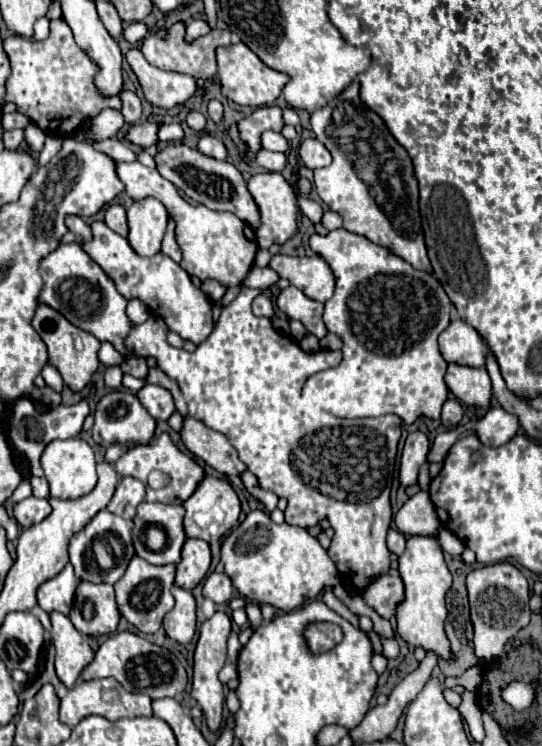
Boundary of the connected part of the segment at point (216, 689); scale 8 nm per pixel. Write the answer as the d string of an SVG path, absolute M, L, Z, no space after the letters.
M216 612L210 620L206 620L200 626L200 638L196 644L194 652L194 680L192 680L192 698L202 706L202 712L208 720L210 730L218 730L222 724L222 708L224 708L224 689L223 684L218 680L218 672L222 670L226 662L226 642L232 630L232 622L228 614Z

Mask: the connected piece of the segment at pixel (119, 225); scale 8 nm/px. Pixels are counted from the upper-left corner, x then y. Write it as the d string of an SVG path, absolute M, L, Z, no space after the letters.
M112 204L106 210L106 220L104 220L114 232L118 232L120 236L128 236L128 224L126 224L126 210L118 204Z

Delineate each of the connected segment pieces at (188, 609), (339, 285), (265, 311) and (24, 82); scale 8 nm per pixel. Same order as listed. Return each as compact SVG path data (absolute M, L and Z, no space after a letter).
M180 586L172 588L172 596L176 598L176 606L164 616L164 630L172 640L186 644L196 632L196 602L192 592Z
M344 228L332 230L326 236L314 234L310 248L320 254L336 276L334 296L326 302L324 322L330 332L338 334L344 342L344 360L330 370L314 374L304 384L302 396L338 418L370 418L382 414L396 414L406 424L412 424L420 416L438 420L442 404L448 398L448 386L444 382L446 360L438 350L438 334L450 324L452 302L446 296L442 284L420 270L414 270L402 258L388 254L382 246L360 238Z
M258 294L258 296L254 298L254 302L252 302L252 312L254 312L256 316L272 318L272 316L274 316L274 306L272 306L272 302L270 302L268 296Z
M52 20L50 36L42 42L8 36L4 40L4 50L12 68L6 82L6 102L14 102L18 110L46 134L56 134L60 138L68 136L100 110L122 108L120 98L100 98L100 94L96 94L96 86L92 86L96 66L92 66L92 60L78 48L72 30L64 20Z

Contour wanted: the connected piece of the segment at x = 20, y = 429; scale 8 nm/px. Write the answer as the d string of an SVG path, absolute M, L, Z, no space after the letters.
M20 398L12 404L12 410L10 410L10 418L8 418L8 440L10 444L20 450L26 458L28 458L30 472L32 476L42 476L42 466L40 466L40 454L44 452L46 444L56 440L56 438L74 438L82 432L82 424L84 424L84 418L88 416L90 408L86 402L80 402L76 406L56 406L44 414L40 414L36 408L34 408L34 402L30 398Z

